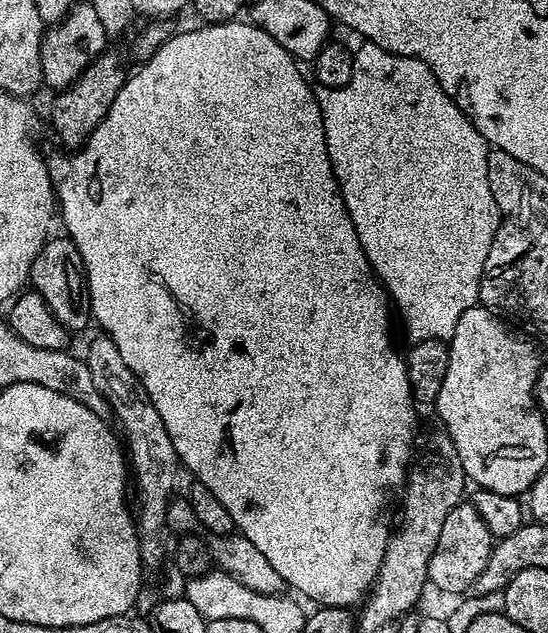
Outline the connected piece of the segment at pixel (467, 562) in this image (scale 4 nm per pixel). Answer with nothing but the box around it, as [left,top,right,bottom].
[428,501,496,596]

